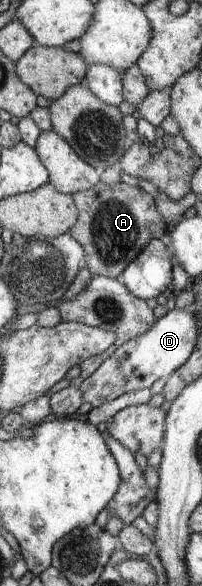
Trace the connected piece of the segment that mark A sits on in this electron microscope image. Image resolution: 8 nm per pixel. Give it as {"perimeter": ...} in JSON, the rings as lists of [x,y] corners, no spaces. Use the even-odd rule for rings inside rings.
{"perimeter":[[[100,181],[94,188],[74,194],[73,200],[79,215],[69,233],[85,247],[86,268],[93,277],[117,278],[137,259],[150,239],[161,239],[166,233],[167,224],[156,208],[155,199],[138,186]]]}

